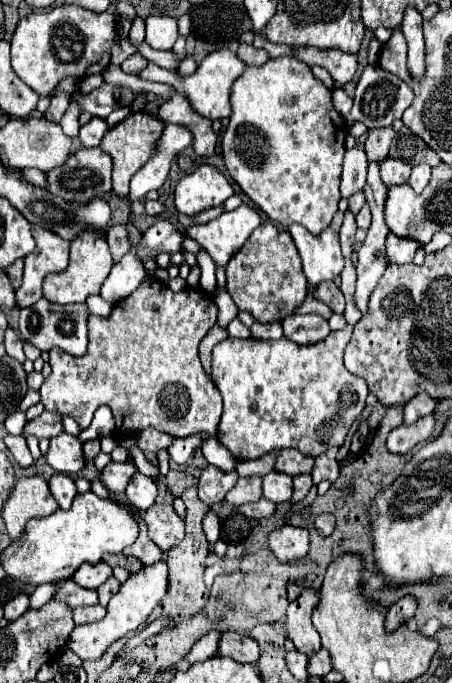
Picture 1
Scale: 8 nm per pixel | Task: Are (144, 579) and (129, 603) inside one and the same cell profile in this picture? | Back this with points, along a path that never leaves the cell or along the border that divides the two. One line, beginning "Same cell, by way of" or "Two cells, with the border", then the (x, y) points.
Same cell, by way of (140, 591)

